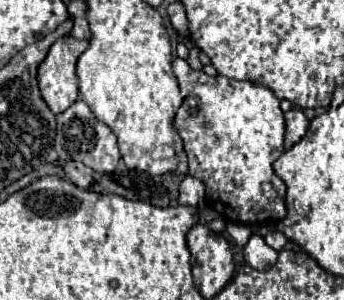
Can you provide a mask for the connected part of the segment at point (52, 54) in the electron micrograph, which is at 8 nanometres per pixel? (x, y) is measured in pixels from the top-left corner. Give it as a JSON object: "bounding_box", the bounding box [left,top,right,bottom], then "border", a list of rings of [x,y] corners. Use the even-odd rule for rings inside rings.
{"bounding_box":[38,36,88,114],"border":[[[62,36],[50,46],[44,62],[38,68],[38,86],[42,98],[54,114],[64,112],[78,98],[76,60],[86,48],[88,40]]]}

